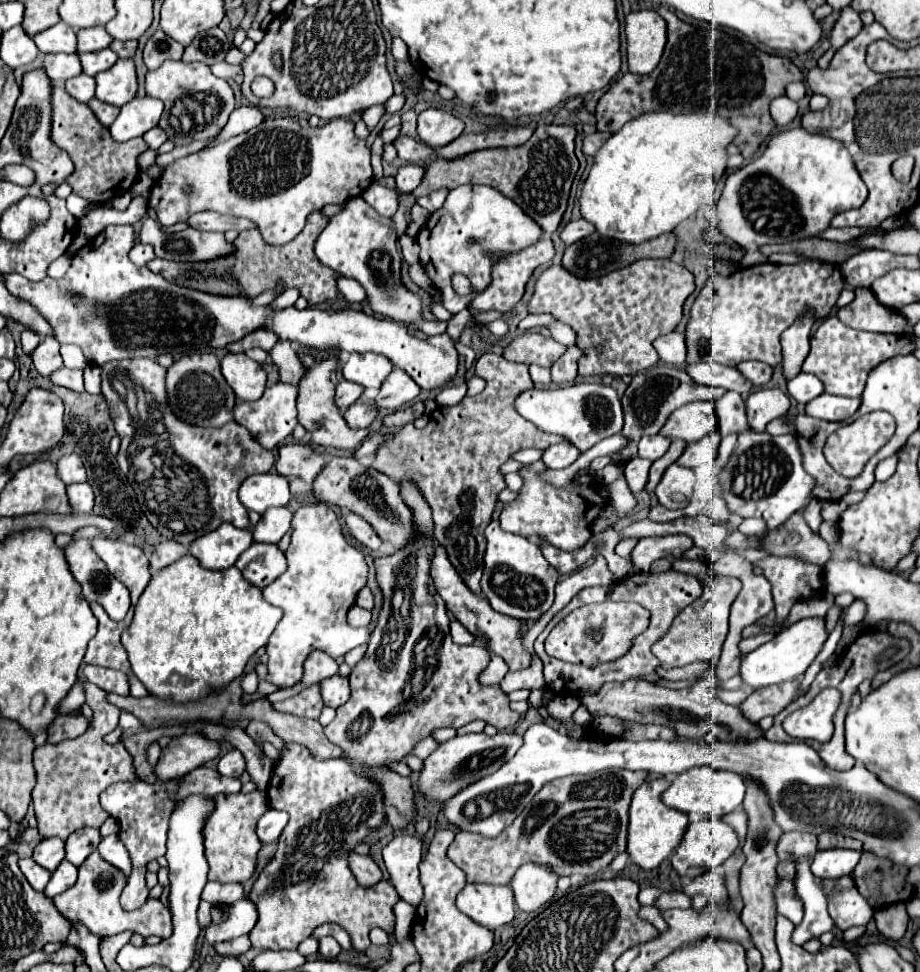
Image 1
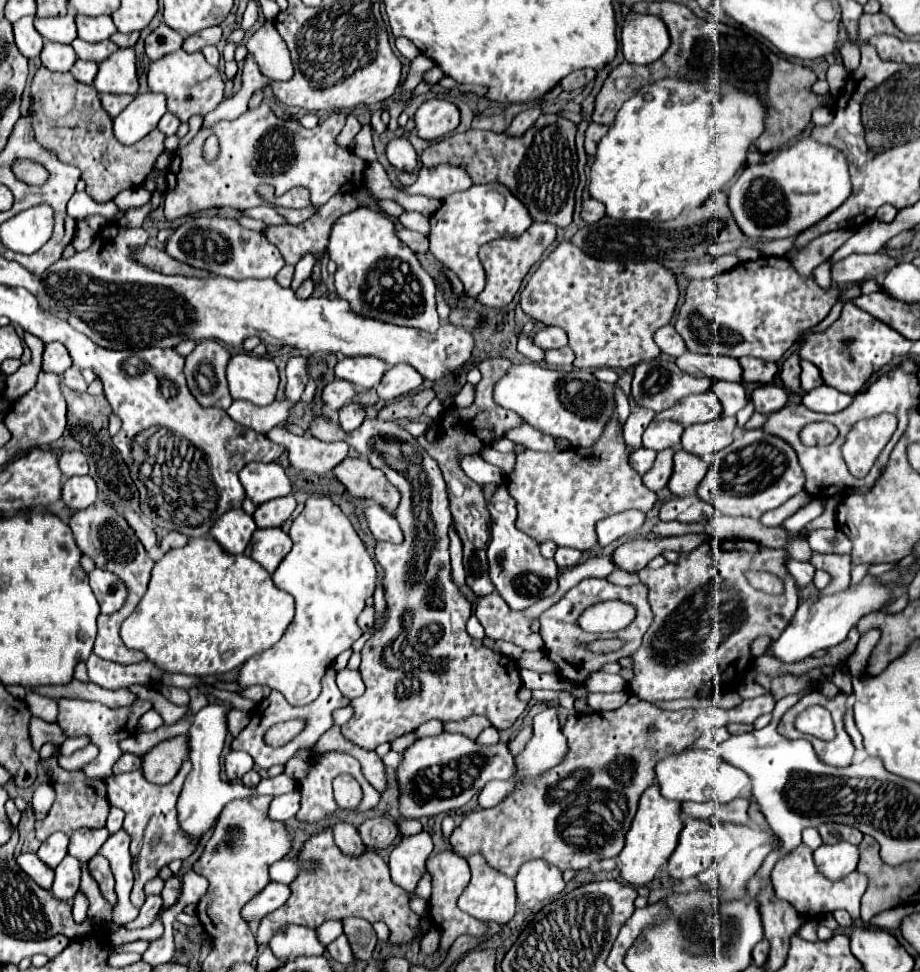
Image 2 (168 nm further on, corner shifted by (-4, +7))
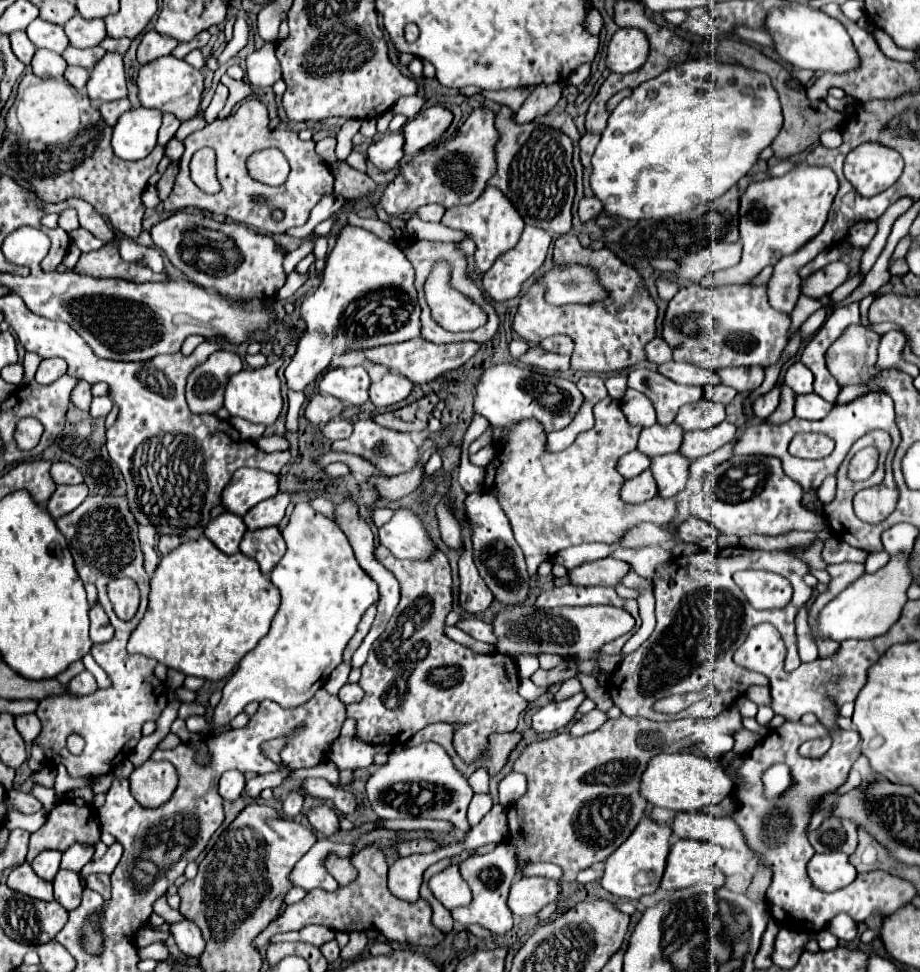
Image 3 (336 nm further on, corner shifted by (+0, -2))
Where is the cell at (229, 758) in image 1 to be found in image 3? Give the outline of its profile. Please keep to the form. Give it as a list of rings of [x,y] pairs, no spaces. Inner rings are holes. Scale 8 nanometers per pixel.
[[[229,770],[221,776],[221,782],[219,782],[219,794],[225,798],[225,800],[237,800],[241,796],[245,788],[245,774],[239,772],[239,770]]]

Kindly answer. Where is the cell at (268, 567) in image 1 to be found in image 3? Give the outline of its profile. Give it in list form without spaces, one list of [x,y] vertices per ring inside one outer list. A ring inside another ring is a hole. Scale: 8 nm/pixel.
[[[261,528],[255,532],[245,532],[241,540],[241,552],[249,558],[253,558],[263,574],[269,574],[275,564],[283,558],[285,554],[285,540],[279,532],[279,528]]]

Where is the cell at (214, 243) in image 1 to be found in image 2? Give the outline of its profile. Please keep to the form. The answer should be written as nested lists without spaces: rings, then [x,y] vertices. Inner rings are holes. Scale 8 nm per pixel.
[[[191,217],[169,237],[165,251],[195,269],[205,269],[211,275],[223,275],[229,279],[267,279],[275,277],[285,259],[281,251],[267,241],[263,231],[251,231],[229,217]]]

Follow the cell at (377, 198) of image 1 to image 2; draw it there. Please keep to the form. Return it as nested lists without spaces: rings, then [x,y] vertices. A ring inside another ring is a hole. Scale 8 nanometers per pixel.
[[[403,213],[401,217],[399,217],[399,221],[401,221],[401,225],[403,227],[407,227],[407,229],[411,229],[411,231],[417,231],[417,233],[421,233],[423,237],[427,237],[429,235],[429,219],[425,217],[425,215],[421,215],[421,213]]]

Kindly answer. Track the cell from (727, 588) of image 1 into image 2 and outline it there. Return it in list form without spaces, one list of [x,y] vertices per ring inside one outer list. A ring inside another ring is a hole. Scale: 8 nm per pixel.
[[[707,539],[697,549],[681,553],[675,563],[665,563],[658,569],[645,567],[643,571],[639,571],[639,579],[649,587],[649,605],[655,619],[649,631],[643,635],[639,651],[631,655],[635,677],[627,683],[627,691],[643,701],[673,701],[701,697],[711,691],[711,685],[715,681],[721,683],[721,679],[725,677],[733,681],[733,685],[727,687],[739,687],[755,659],[751,655],[751,643],[763,635],[769,637],[771,643],[779,639],[783,627],[787,627],[799,607],[799,589],[795,585],[795,579],[787,571],[787,559],[789,553],[785,549],[769,549],[765,545],[741,539]],[[747,569],[775,573],[785,583],[785,593],[763,595],[755,591],[743,575]]]

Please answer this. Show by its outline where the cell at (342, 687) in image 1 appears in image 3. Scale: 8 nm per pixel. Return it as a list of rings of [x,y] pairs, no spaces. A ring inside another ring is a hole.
[[[345,684],[341,690],[339,690],[339,700],[343,704],[353,704],[353,702],[359,702],[363,698],[363,688],[359,684]]]

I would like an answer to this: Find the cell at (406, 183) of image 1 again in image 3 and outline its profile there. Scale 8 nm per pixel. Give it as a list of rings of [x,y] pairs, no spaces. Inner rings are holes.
[[[389,132],[389,134],[385,134],[385,138],[381,138],[379,142],[373,142],[369,146],[367,156],[379,170],[383,170],[383,172],[395,170],[395,168],[399,168],[399,162],[405,156],[403,144],[405,144],[405,138],[401,132],[395,132],[395,134]]]

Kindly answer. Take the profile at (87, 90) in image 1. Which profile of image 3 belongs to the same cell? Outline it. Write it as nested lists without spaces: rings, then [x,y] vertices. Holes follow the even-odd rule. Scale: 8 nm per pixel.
[[[69,66],[65,70],[65,78],[69,84],[73,84],[77,90],[85,90],[85,84],[89,80],[89,70],[87,68],[81,68],[81,66]]]

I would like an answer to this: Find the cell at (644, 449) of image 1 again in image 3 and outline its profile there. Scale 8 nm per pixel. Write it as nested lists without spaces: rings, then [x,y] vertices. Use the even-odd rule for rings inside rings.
[[[675,422],[667,426],[653,424],[641,430],[637,450],[649,458],[655,458],[655,456],[677,452],[681,448],[681,442],[683,442],[683,430]]]

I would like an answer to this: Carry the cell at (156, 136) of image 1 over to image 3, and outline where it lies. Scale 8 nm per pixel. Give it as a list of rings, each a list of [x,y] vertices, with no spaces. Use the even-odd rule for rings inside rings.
[[[163,114],[163,124],[161,124],[161,128],[159,128],[159,144],[161,144],[161,146],[165,146],[165,144],[175,136],[179,124],[181,124],[181,122],[175,120],[175,116]]]

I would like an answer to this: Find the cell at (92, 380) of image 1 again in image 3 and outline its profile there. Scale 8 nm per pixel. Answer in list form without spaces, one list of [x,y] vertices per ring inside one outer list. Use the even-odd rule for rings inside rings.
[[[97,396],[97,398],[93,398],[89,412],[91,412],[91,416],[107,416],[111,408],[113,408],[113,402],[109,396]]]

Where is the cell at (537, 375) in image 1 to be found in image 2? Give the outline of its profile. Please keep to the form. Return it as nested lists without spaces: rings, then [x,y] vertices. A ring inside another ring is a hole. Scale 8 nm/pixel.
[[[527,323],[527,325],[523,327],[523,331],[519,333],[517,351],[523,353],[527,359],[531,359],[531,361],[535,361],[535,363],[543,363],[543,349],[537,347],[537,345],[533,343],[533,339],[529,337],[529,331],[531,331],[531,329],[533,329],[533,323]]]

